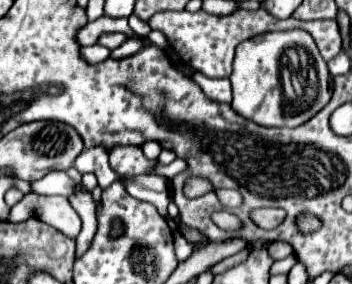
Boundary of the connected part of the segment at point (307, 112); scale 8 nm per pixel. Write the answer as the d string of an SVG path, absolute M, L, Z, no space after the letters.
M304 29L242 41L236 47L230 81L234 91L232 109L262 127L300 127L322 111L332 97L328 65L322 61L312 35Z

